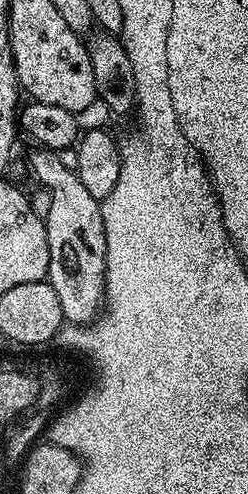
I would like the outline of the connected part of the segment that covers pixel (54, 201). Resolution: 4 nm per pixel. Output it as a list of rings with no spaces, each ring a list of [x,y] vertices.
[[[36,146],[31,155],[31,167],[35,175],[47,186],[47,240],[49,241],[49,269],[46,282],[53,285],[57,301],[61,301],[61,313],[71,325],[86,325],[100,314],[105,300],[105,261],[107,242],[100,200],[88,193],[74,171],[65,169],[58,161],[58,152]]]

